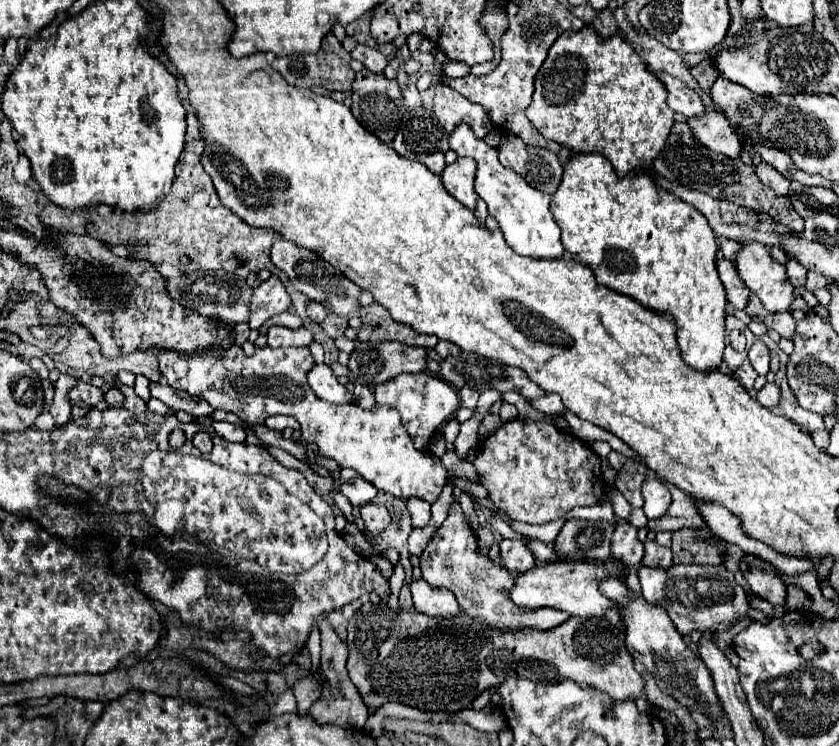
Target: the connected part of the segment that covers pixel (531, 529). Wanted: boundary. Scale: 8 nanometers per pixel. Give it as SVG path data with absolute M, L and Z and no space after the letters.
M569 513L561 519L557 519L557 521L549 521L549 523L543 523L543 525L529 525L529 523L521 523L521 521L509 521L509 525L511 525L513 531L517 531L521 535L529 535L533 539L551 543L557 537L557 525L563 525L567 519L569 519Z

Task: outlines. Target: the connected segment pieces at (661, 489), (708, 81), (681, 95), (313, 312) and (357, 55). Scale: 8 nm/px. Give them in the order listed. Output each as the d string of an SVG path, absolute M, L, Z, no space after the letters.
M649 477L643 481L643 511L649 519L657 519L661 515L665 515L669 503L671 503L671 493L667 489L665 483L661 483L657 477Z
M709 51L707 57L705 57L699 65L691 67L691 73L693 73L693 77L699 81L699 85L701 85L703 91L709 91L711 85L715 83L715 79L719 77L719 69L717 69L715 63L713 63L715 55L717 55L717 51Z
M661 73L659 79L665 83L667 87L667 105L675 111L675 113L681 113L683 117L691 119L691 117L701 117L705 113L705 105L701 101L701 97L687 89L683 85L683 81L671 77L669 73Z
M309 301L309 305L307 305L307 317L311 321L315 321L315 323L323 323L323 319L327 317L327 309L321 303L317 303L317 301Z
M357 45L353 51L351 51L351 57L361 61L369 71L373 73L381 73L385 67L387 67L387 57L377 51L377 49L371 49L367 45Z

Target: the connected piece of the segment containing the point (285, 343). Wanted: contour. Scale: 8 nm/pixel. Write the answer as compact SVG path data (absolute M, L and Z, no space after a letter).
M269 327L267 345L271 347L309 347L313 341L311 331L305 327L289 329L289 327Z

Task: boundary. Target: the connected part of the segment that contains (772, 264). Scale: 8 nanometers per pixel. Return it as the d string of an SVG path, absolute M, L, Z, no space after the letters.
M743 241L743 247L735 259L741 279L761 299L767 311L789 311L795 301L795 287L789 283L785 265L777 263L763 243Z

